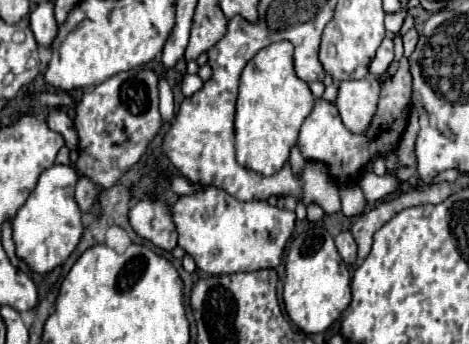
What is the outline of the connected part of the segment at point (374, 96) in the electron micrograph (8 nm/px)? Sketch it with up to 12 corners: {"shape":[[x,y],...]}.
{"shape":[[379,80],[339,84],[335,106],[351,132],[369,128],[379,102]]}

